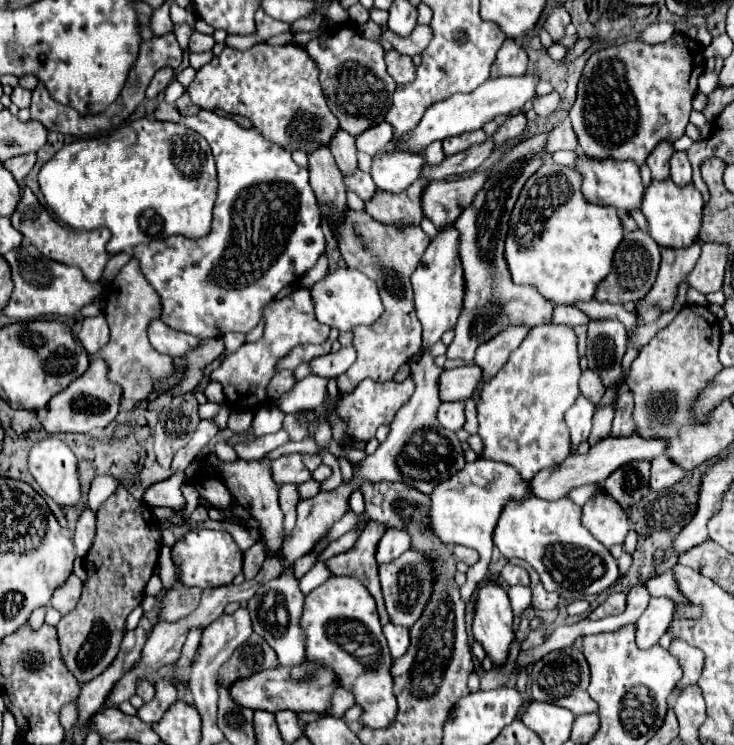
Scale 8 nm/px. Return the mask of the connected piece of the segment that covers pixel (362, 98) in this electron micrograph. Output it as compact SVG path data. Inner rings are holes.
M341 24L333 32L327 30L321 36L309 40L305 50L319 68L319 82L327 104L343 130L347 130L351 136L357 136L385 120L397 84L387 74L381 44L365 40L353 24Z

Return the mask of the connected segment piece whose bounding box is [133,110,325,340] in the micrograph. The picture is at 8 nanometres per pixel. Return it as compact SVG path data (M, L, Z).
M201 110L195 116L183 116L183 124L187 128L193 128L195 132L203 134L203 138L209 142L211 150L213 150L213 158L217 164L217 180L219 180L219 188L217 188L217 200L215 200L215 208L213 208L213 226L211 232L199 240L191 240L187 236L167 236L167 240L153 240L151 244L139 244L139 248L133 248L133 258L139 262L139 268L143 272L143 276L147 278L147 282L153 286L153 290L159 294L161 298L161 320L171 326L173 330L183 330L187 334L193 334L197 338L219 338L225 336L227 332L251 332L259 320L261 320L261 310L267 302L273 300L273 296L277 296L285 286L289 286L291 282L299 280L321 256L321 252L325 250L325 238L323 238L323 230L321 230L321 218L319 218L319 206L317 206L317 198L309 186L309 172L307 168L301 168L293 162L291 152L287 152L285 148L279 148L279 144L271 144L267 140L263 140L263 134L257 128L241 128L235 120L229 120L227 116L217 116L211 110Z

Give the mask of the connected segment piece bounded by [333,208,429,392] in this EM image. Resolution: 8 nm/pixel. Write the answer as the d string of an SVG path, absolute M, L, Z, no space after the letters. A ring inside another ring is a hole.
M347 208L347 220L333 226L333 230L339 232L337 242L347 266L357 268L359 272L375 280L385 306L383 316L375 324L359 326L353 332L357 360L347 372L337 378L339 390L351 392L365 378L377 382L393 380L399 366L421 350L421 324L415 314L409 276L415 272L423 252L427 250L429 236L421 228L403 228L403 232L399 232L399 228L379 224L379 220L373 220L371 216L367 216L367 212L353 212L351 208Z

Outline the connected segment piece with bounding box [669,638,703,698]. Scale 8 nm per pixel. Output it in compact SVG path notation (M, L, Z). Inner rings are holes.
M679 638L669 646L669 652L675 654L675 658L679 660L679 664L683 668L683 678L671 696L671 698L677 698L687 684L695 684L699 680L701 670L703 670L703 652L699 652L699 648L693 648Z

